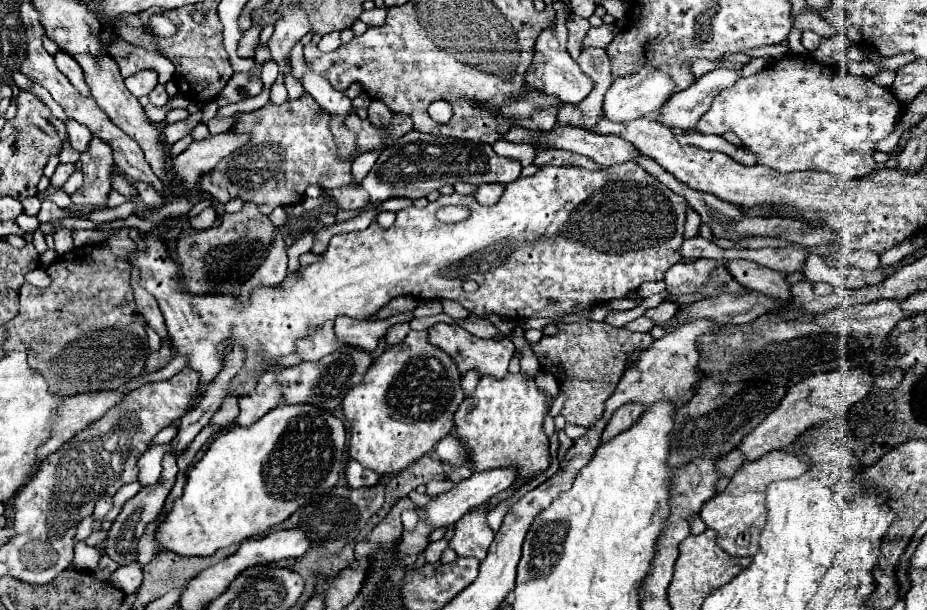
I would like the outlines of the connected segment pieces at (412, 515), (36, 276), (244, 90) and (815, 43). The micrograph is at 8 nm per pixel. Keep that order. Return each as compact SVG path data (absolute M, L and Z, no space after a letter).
M408 508L408 510L402 512L402 524L404 524L404 530L408 530L408 532L412 532L416 528L418 514L416 514L414 508Z
M36 268L36 270L28 272L25 275L25 280L34 286L40 286L40 288L46 288L50 284L50 278L44 268Z
M256 64L252 70L248 72L236 72L226 88L220 92L220 96L216 98L218 106L226 106L232 102L242 102L246 98L254 98L262 92L262 80L260 80L260 72L262 72L262 64Z
M804 30L802 32L802 46L806 48L806 50L816 50L818 46L820 46L820 42L822 42L822 36L818 36L816 32L812 32L812 30Z

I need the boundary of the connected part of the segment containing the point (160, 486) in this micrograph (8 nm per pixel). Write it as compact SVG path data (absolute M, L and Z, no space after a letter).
M166 454L164 460L162 460L162 466L164 466L164 470L162 470L160 480L158 480L154 486L142 488L134 498L130 498L130 500L122 506L118 518L112 522L112 528L108 530L104 552L106 552L106 556L110 556L110 558L112 558L116 564L120 564L120 566L136 562L136 558L138 558L138 542L140 542L146 526L148 526L150 522L154 522L154 520L162 514L162 510L164 510L164 500L166 500L166 496L170 494L170 490L172 490L172 486L174 486L174 480L176 480L176 474L178 474L176 456L168 456L168 454Z

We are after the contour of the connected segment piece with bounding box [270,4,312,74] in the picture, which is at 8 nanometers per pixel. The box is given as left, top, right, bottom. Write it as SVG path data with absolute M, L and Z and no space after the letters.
M302 4L282 6L278 12L280 18L276 20L274 34L270 38L270 52L272 52L272 60L276 60L280 66L280 72L288 74L290 66L286 60L290 58L290 50L302 36L306 36L312 30L312 24Z

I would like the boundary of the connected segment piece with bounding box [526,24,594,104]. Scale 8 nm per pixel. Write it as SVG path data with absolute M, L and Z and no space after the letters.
M560 24L554 30L544 30L538 36L536 56L532 60L532 68L526 72L526 80L528 80L528 86L554 94L568 104L582 102L594 88L594 82L580 70L580 66L566 52L566 28L562 28Z

